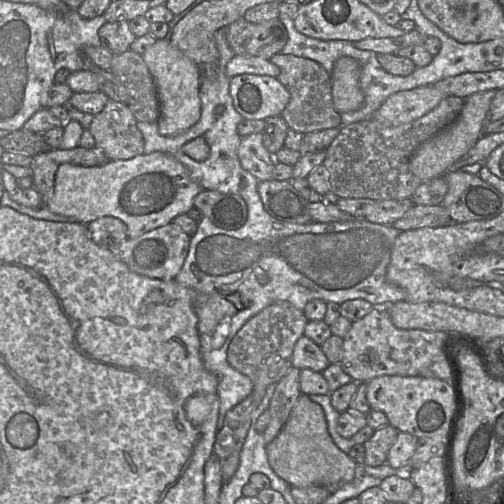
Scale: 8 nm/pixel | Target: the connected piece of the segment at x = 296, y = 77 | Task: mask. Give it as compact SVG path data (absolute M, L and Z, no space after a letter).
M282 53L275 54L270 61L279 67L277 79L290 93L289 103L281 113L290 129L306 134L343 125L333 102L332 76L322 65L312 59Z

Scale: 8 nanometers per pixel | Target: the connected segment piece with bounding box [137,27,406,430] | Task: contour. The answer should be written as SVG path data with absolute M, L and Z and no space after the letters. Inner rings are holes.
M226 27L215 32L215 42L219 52L217 74L215 77L201 76L199 89L201 116L199 121L175 136L161 135L157 123L138 122L137 126L144 139L143 154L157 151L170 154L186 167L190 178L203 189L238 194L247 205L247 220L237 230L219 228L210 219L203 216L198 222L195 234L191 236L189 251L183 266L174 278L176 282L196 293L194 310L198 317L197 329L201 359L205 368L218 378L219 416L217 429L219 430L224 424L227 411L244 400L253 390L253 382L246 375L231 367L227 361L229 343L252 316L277 301L287 301L302 311L305 305L313 299L341 304L347 300L360 298L370 302L374 307L385 307L406 300L406 291L400 286L390 283L386 277L392 247L399 234L392 225L373 223L365 218L294 224L279 221L267 213L257 189L259 180L241 166L238 158L238 148L242 137L239 135L237 127L244 118L235 109L229 92L231 78L226 74L226 66L235 54L228 45ZM217 106L224 106L222 115L216 114ZM197 137L203 137L210 147L210 154L204 161L196 161L182 151L182 147L187 142Z

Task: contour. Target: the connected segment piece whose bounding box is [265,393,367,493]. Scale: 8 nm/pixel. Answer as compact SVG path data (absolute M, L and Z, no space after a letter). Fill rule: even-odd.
M302 393L282 429L266 444L265 451L272 470L291 487L322 486L335 493L356 477L367 475L362 466L334 443L323 408Z

